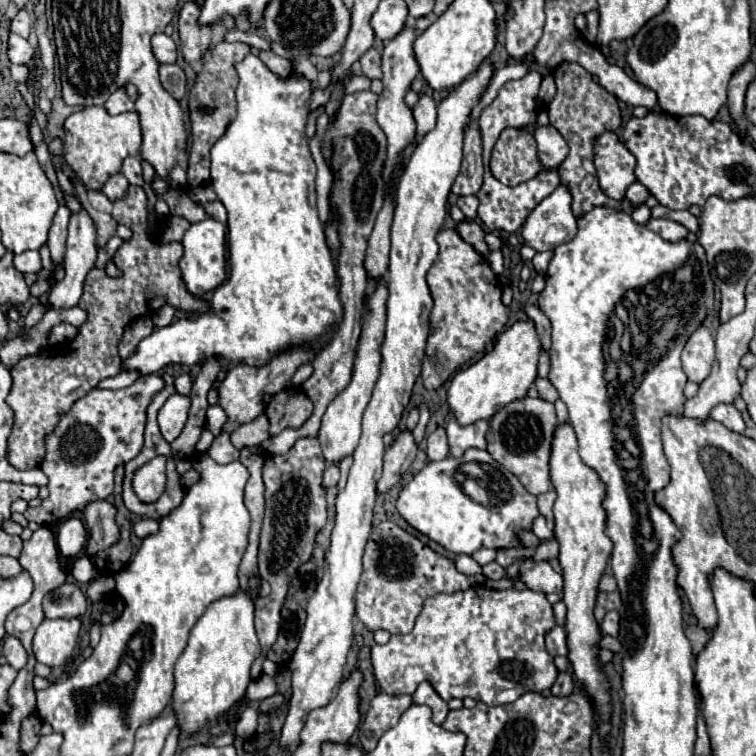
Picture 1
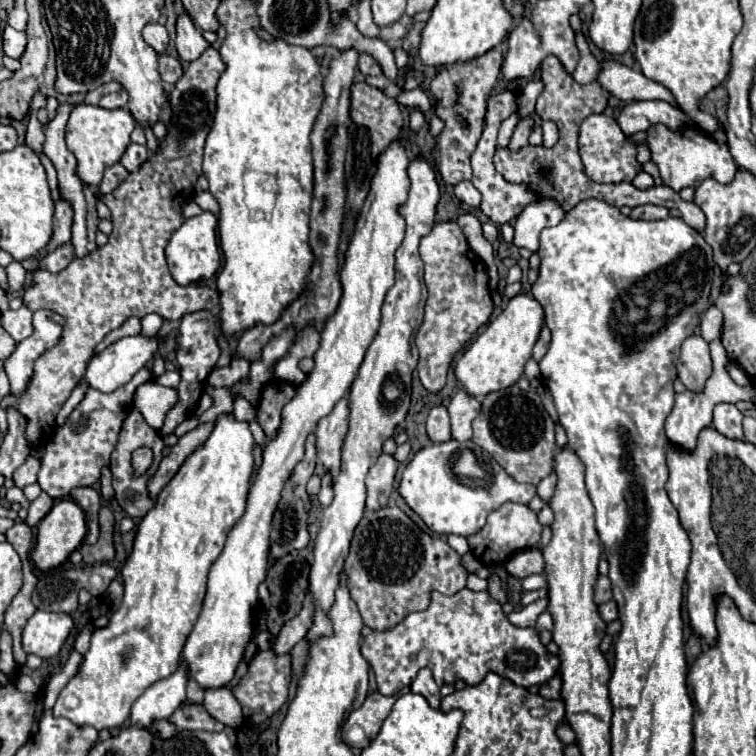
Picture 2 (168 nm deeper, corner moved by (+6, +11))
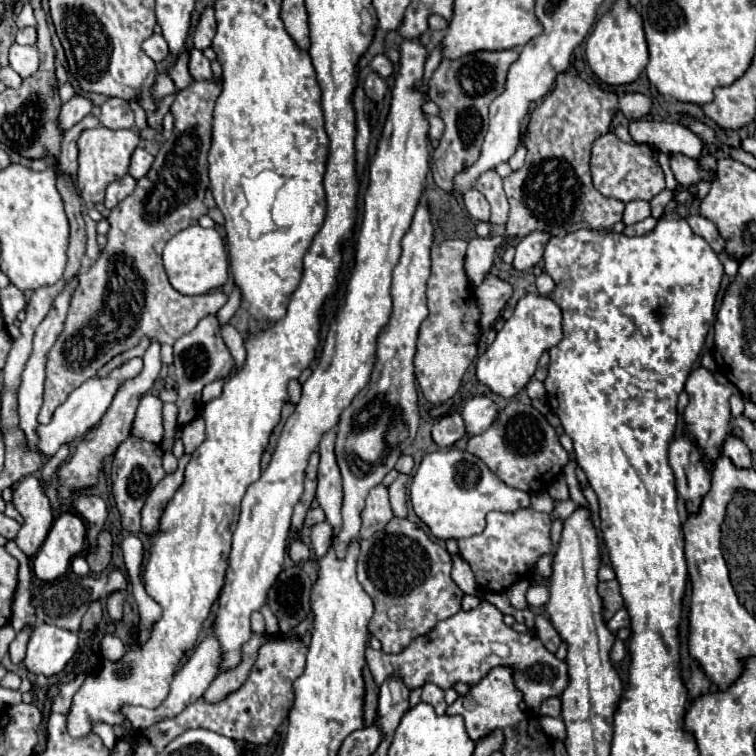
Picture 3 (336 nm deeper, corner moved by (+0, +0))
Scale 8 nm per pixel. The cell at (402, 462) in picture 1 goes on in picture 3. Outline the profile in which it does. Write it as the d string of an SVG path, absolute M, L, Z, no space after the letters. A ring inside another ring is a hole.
M383 485L371 489L365 499L365 509L361 515L361 539L369 539L373 533L381 531L393 519L393 511L389 505L389 493Z

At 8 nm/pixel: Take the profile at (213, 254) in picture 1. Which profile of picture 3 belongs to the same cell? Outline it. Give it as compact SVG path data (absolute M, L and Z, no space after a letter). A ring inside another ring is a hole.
M191 225L167 241L163 265L173 289L183 295L203 295L215 287L221 287L229 277L229 261L223 237L215 229L203 229L199 225Z

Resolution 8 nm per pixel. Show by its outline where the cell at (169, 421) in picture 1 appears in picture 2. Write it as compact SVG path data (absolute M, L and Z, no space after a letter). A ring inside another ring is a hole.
M145 382L135 392L135 408L155 430L163 426L165 416L169 408L173 408L173 404L177 404L177 390L161 386L157 382Z

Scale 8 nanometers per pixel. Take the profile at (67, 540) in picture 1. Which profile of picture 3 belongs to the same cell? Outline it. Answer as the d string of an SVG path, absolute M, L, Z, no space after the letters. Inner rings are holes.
M63 513L53 525L41 545L39 553L33 557L33 571L43 581L53 581L61 577L75 555L85 547L85 525L73 513Z

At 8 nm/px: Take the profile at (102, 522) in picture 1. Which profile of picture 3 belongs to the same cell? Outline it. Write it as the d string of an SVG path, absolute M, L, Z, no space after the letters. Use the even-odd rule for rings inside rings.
M79 495L79 497L73 499L73 507L75 507L77 515L81 515L85 525L87 525L89 547L95 547L97 535L103 529L103 523L107 519L105 501L101 497L97 497L97 495Z

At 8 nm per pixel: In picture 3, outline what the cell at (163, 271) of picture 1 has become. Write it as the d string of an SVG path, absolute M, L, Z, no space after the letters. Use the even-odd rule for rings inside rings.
M193 81L187 89L177 93L171 105L175 129L161 145L149 169L149 173L157 173L155 179L139 179L137 189L111 209L107 245L93 267L79 275L65 329L55 341L55 347L47 353L43 405L37 415L39 423L47 423L75 387L95 377L115 355L133 349L141 337L173 345L179 337L193 331L203 317L215 315L227 303L227 295L221 291L197 297L181 295L171 287L161 261L165 243L181 229L195 225L199 217L207 213L203 203L209 185L207 153L211 147L213 105L219 93L221 85L215 81Z

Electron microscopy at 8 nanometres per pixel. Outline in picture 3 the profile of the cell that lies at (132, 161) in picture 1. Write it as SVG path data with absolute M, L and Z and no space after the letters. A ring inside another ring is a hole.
M137 147L131 155L131 165L129 165L129 175L133 179L141 179L143 175L147 175L147 171L153 165L153 155L147 153L143 147Z

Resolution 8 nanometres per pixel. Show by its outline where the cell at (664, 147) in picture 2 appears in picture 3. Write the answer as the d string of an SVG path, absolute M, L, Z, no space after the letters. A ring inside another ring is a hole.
M679 153L671 155L671 169L677 177L677 183L685 185L685 187L689 187L693 183L699 183L701 179L709 179L709 181L715 179L713 175L707 175L707 173L699 171L699 165L697 165L695 159L689 159L689 157L679 155Z

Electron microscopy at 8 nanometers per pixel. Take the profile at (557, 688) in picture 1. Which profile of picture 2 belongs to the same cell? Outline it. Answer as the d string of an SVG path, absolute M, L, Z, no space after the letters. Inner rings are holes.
M559 672L539 688L539 694L543 698L559 698L561 696L561 676L559 676Z

